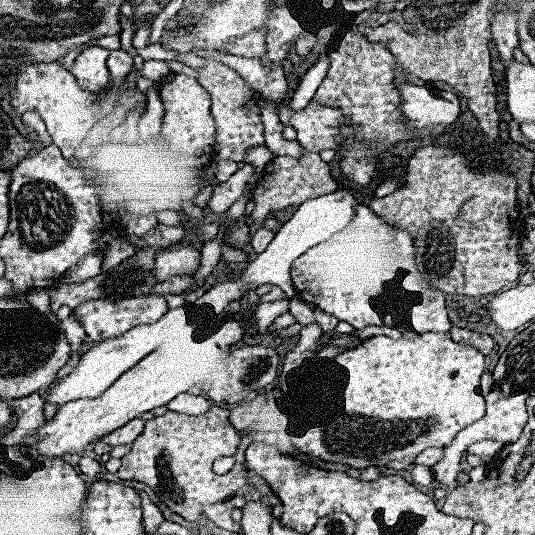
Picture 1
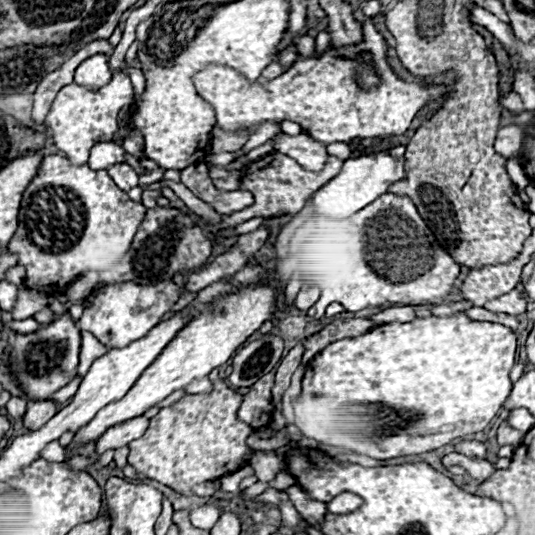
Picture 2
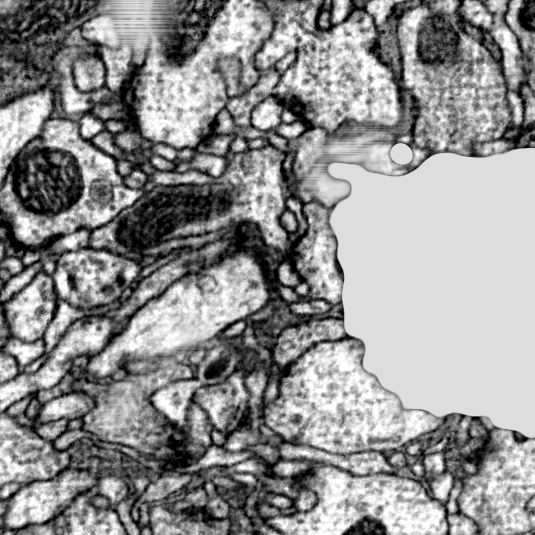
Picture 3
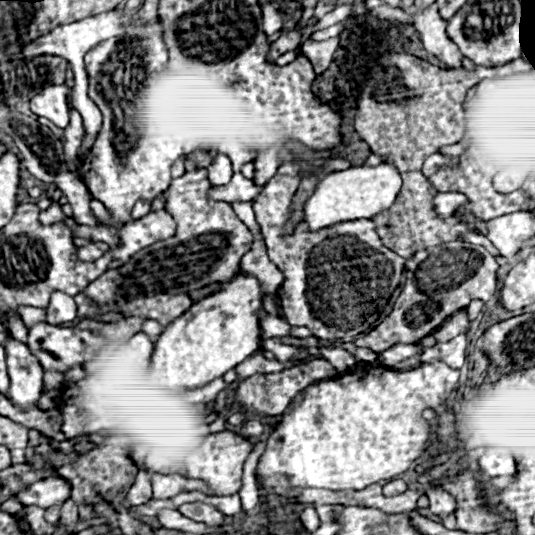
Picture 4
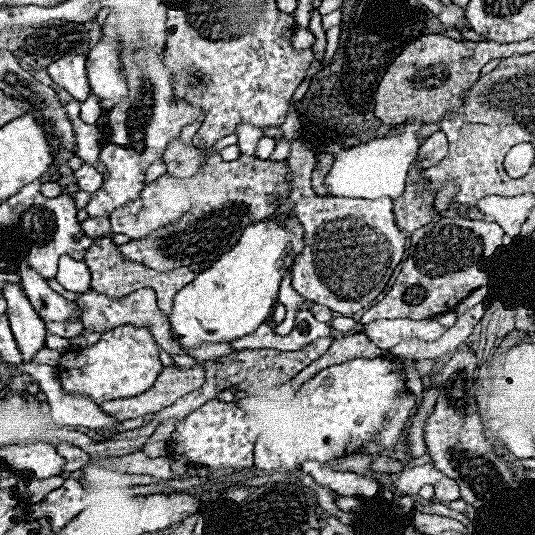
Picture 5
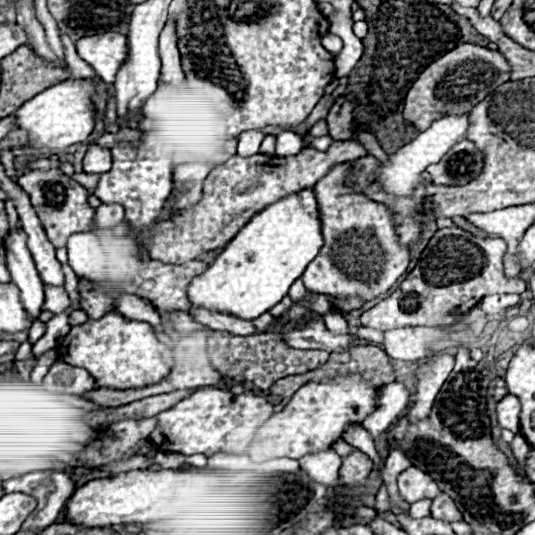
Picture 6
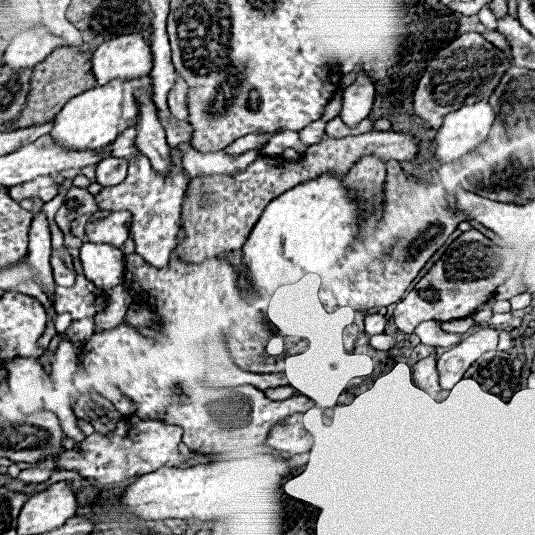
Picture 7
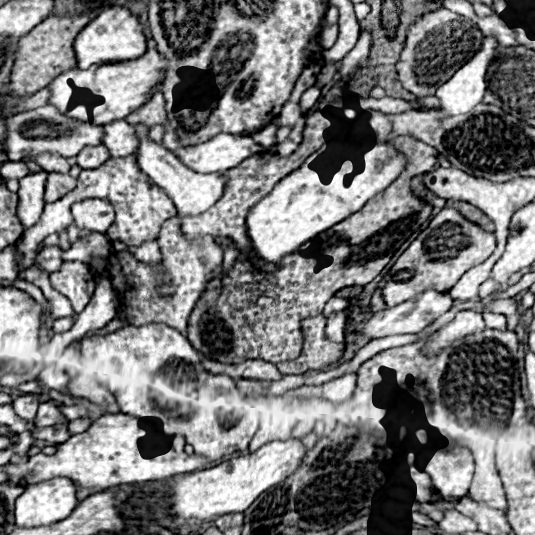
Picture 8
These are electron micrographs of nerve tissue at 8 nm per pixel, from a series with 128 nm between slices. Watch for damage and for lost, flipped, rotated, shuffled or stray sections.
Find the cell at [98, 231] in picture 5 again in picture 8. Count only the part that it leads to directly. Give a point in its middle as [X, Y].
[94, 215]

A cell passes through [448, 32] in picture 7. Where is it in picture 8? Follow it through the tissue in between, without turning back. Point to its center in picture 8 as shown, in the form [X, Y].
[395, 0]

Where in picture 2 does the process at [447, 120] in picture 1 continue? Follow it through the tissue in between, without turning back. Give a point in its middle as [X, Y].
[321, 96]

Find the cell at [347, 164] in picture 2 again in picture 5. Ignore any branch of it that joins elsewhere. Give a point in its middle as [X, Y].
[376, 169]

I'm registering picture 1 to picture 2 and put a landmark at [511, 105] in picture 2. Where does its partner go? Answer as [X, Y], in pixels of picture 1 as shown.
[515, 126]

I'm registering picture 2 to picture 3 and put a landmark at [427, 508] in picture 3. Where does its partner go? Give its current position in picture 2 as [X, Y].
[476, 507]

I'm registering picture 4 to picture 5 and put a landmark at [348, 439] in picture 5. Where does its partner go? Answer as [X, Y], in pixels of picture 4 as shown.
[344, 462]

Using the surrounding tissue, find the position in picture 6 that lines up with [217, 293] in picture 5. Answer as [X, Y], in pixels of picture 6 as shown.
[226, 284]

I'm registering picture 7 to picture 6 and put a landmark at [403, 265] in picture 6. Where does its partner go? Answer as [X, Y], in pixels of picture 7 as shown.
[429, 264]

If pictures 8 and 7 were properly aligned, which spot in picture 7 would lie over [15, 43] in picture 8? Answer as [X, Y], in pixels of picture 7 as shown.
[43, 61]

